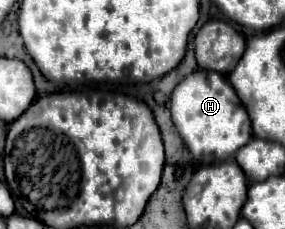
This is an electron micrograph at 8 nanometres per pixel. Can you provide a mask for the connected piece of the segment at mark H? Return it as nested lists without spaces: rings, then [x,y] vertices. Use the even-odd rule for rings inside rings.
[[[196,69],[186,75],[172,91],[170,107],[176,131],[198,161],[226,161],[252,137],[248,113],[222,73]]]

